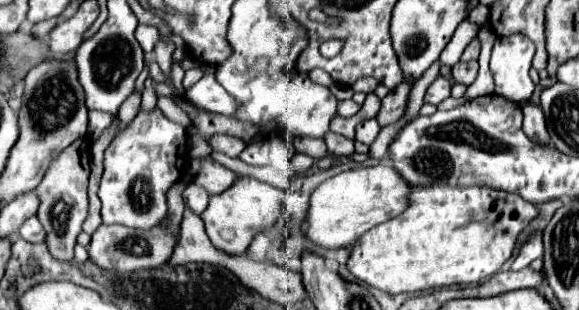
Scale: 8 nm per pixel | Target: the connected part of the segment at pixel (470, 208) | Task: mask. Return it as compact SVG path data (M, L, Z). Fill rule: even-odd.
M417 187L411 193L411 203L399 217L381 223L353 245L347 261L349 271L367 285L385 293L413 293L433 287L449 287L457 283L479 283L495 275L501 265L513 255L517 235L529 227L539 215L539 209L517 193L507 193L493 187Z

